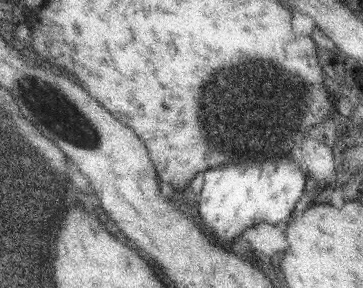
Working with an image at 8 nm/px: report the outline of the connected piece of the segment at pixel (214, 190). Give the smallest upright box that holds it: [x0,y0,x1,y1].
[198,160,306,241]

